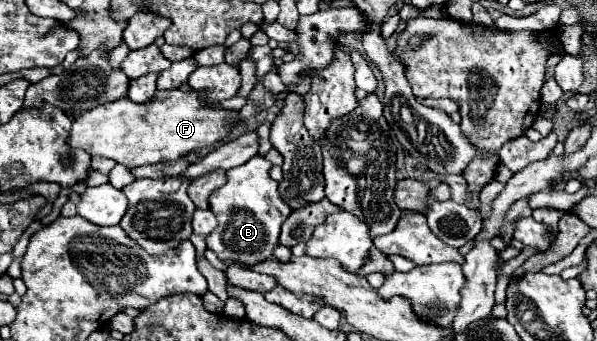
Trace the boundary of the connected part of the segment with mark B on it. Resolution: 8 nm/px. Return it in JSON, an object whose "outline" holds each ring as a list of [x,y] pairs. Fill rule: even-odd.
{"outline":[[[255,155],[241,167],[227,171],[225,185],[211,193],[209,209],[217,217],[217,227],[209,233],[207,247],[215,251],[221,261],[233,259],[239,265],[251,267],[253,263],[271,257],[273,247],[279,245],[281,223],[289,217],[291,209],[283,199],[279,199],[277,181],[269,177],[269,169],[271,163],[265,157]]]}

